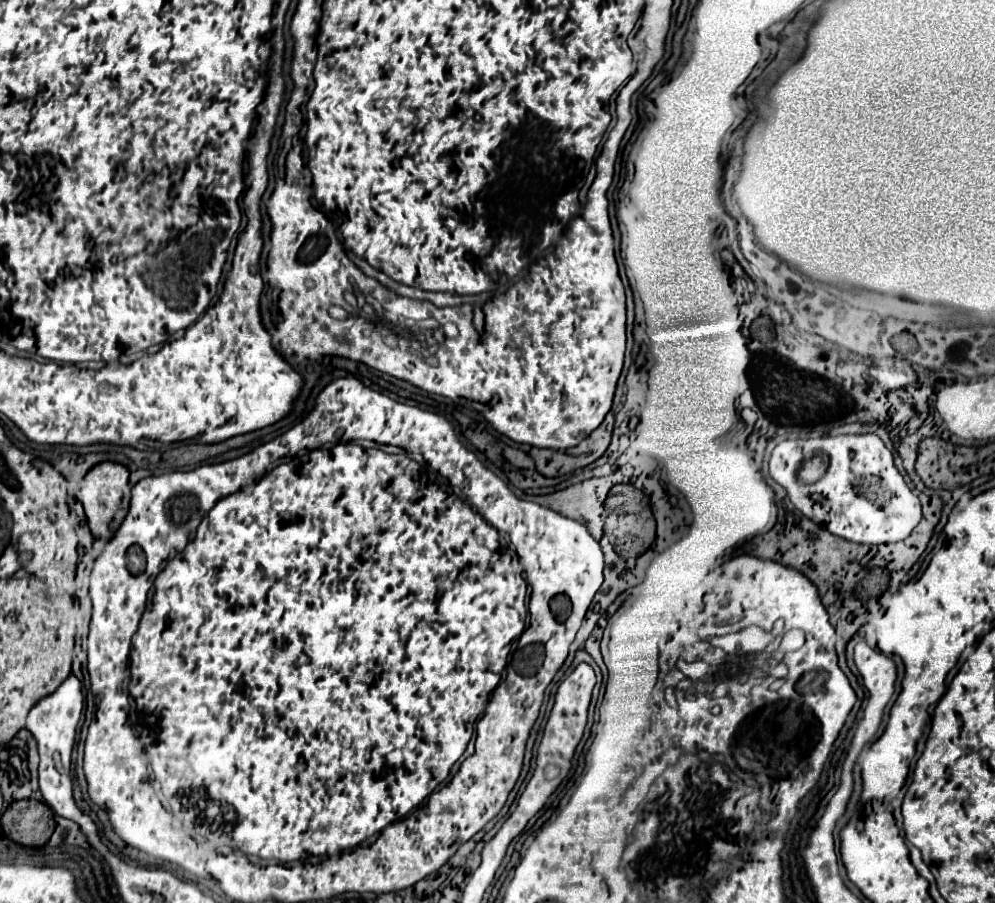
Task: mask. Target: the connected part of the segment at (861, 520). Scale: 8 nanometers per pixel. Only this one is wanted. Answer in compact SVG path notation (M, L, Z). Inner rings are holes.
M874 433L782 441L772 451L770 477L786 489L794 507L806 517L826 525L826 529L834 535L854 543L879 545L906 539L922 519L920 499L910 491L898 473L892 451L886 449L882 439ZM812 453L828 453L830 467L824 479L804 485L796 479L796 469ZM814 493L822 493L826 497L826 507L812 499Z

